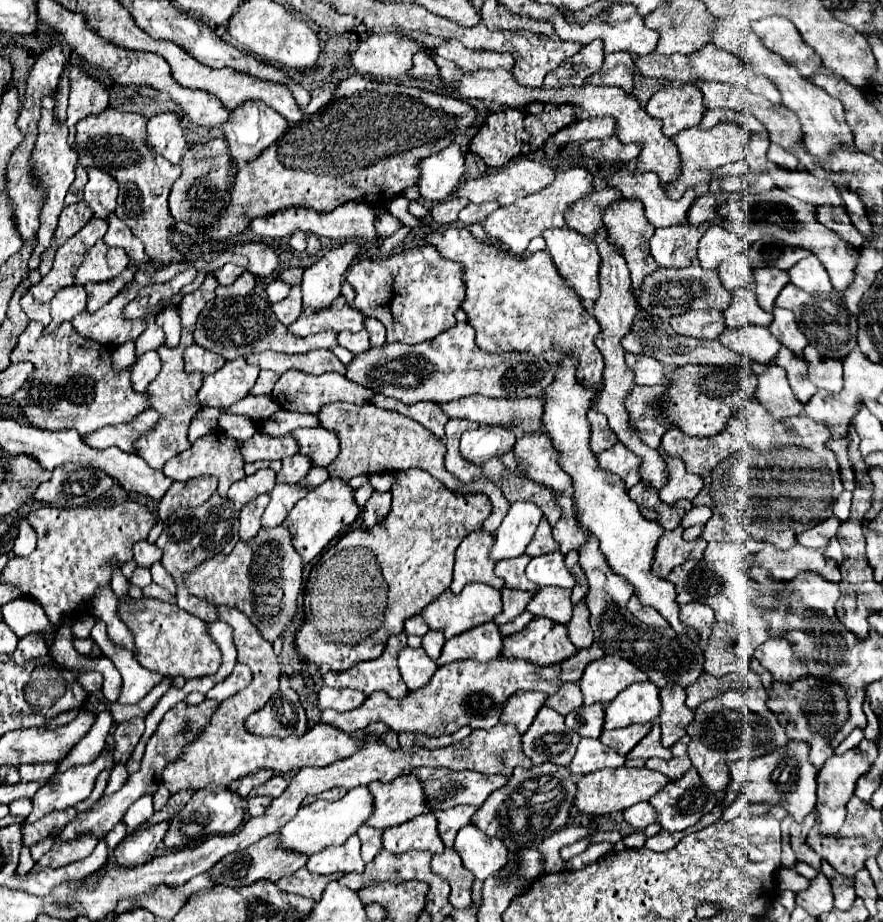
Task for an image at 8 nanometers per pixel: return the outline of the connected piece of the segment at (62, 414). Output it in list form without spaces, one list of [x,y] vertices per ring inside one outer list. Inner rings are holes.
[[[29,322],[11,352],[11,362],[31,362],[35,366],[25,386],[13,394],[23,416],[35,428],[73,428],[83,436],[103,426],[131,422],[131,418],[149,408],[147,394],[137,394],[131,388],[131,370],[117,374],[111,364],[111,348],[79,336],[71,322],[63,322],[49,336],[43,334],[39,322]]]

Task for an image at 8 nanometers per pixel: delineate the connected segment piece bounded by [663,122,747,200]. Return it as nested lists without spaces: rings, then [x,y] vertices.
[[[719,122],[707,130],[699,126],[681,130],[677,136],[673,136],[673,142],[679,148],[679,156],[681,156],[681,172],[673,182],[667,182],[667,186],[663,186],[667,198],[679,200],[687,188],[697,188],[699,184],[707,184],[711,180],[711,170],[741,160],[741,146],[745,144],[745,140],[747,138],[743,130],[731,122]]]

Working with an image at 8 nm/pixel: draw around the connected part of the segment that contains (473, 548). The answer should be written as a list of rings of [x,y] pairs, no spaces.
[[[477,530],[471,532],[455,552],[455,570],[453,570],[453,584],[451,590],[459,594],[471,582],[483,582],[497,590],[503,588],[503,580],[495,576],[495,562],[491,560],[489,552],[495,544],[495,536]]]

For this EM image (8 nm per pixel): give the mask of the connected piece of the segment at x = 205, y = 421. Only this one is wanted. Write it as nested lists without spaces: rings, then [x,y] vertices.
[[[201,408],[201,410],[193,416],[193,420],[191,420],[191,424],[189,424],[189,434],[187,434],[187,438],[189,438],[191,442],[195,442],[199,436],[213,432],[215,426],[217,426],[217,416],[219,416],[219,412],[215,412],[213,408]]]

